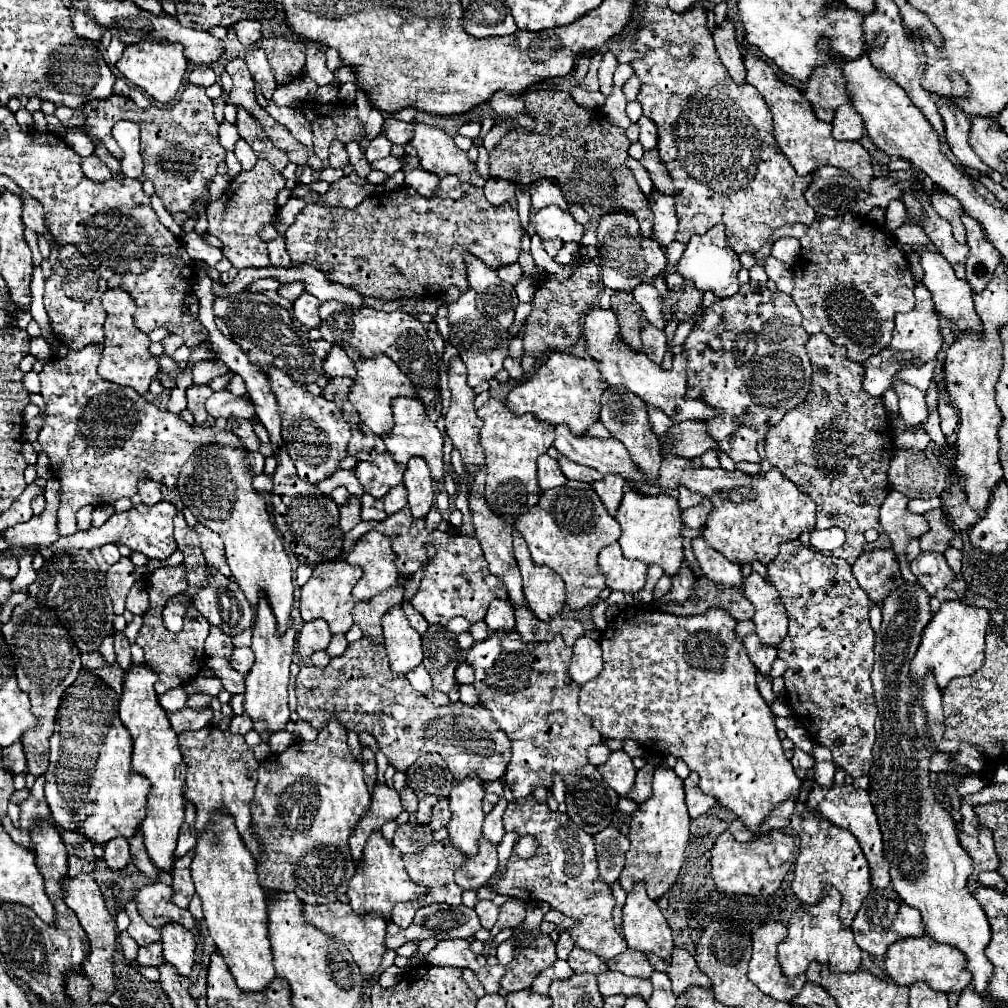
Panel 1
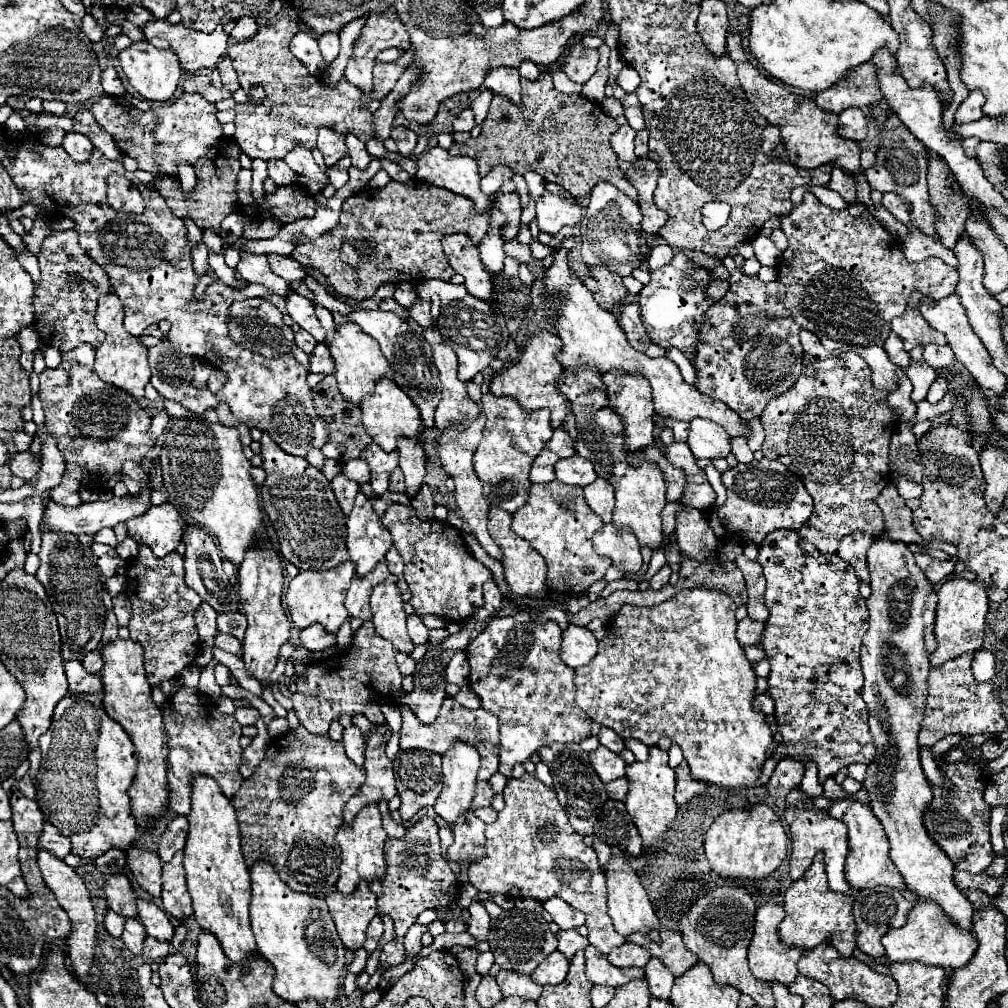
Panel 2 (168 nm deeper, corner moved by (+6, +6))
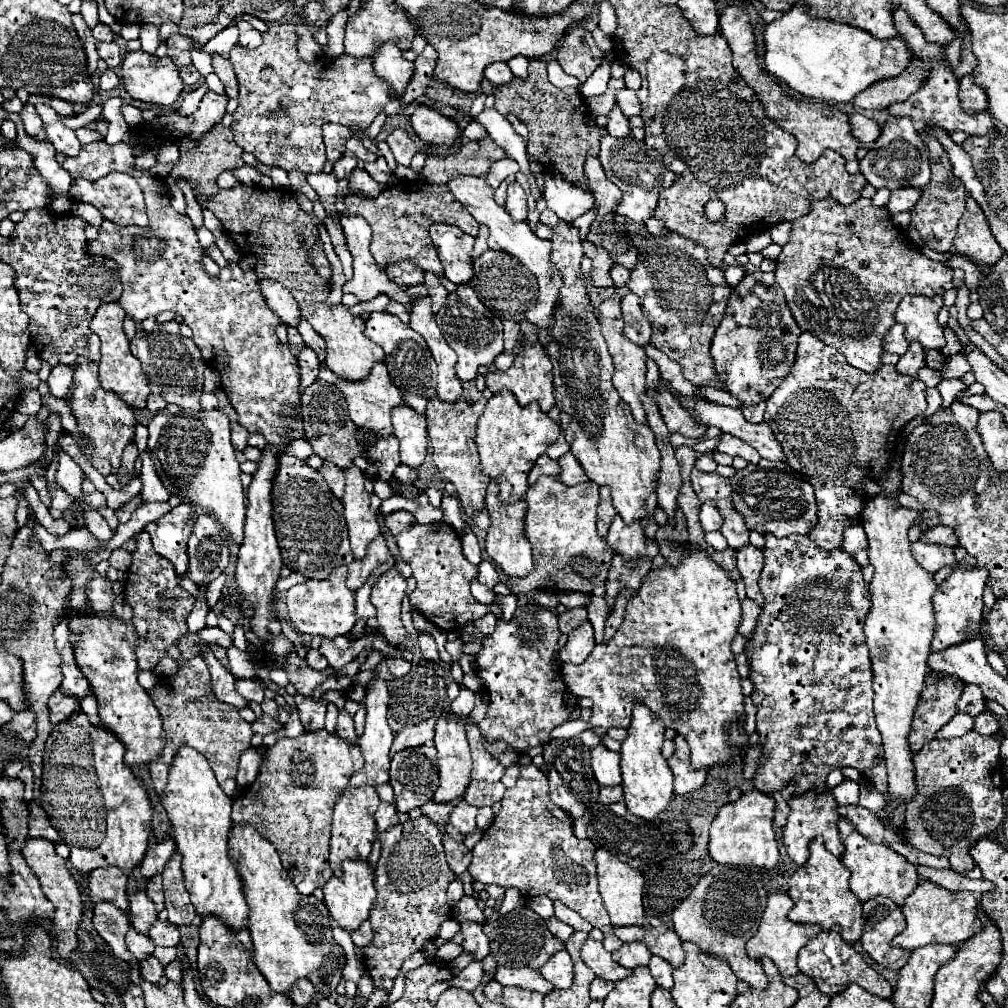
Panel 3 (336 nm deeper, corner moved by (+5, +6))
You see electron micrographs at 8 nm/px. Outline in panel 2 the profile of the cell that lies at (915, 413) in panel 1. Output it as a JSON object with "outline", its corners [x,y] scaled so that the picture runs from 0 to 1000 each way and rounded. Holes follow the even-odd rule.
{"outline":[[[801,190],[797,202],[777,214],[775,228],[783,238],[773,260],[777,262],[773,280],[781,284],[779,306],[787,310],[795,325],[809,329],[820,347],[840,349],[846,343],[862,361],[866,383],[888,389],[892,385],[890,363],[882,359],[876,345],[884,329],[884,315],[898,310],[906,288],[916,286],[916,292],[924,296],[945,292],[949,268],[932,256],[902,260],[894,250],[894,240],[868,218],[858,202],[826,208]]]}

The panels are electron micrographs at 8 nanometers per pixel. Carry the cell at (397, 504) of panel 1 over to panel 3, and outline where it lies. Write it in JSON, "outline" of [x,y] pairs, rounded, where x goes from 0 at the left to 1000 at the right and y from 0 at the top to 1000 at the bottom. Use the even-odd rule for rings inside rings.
{"outline":[[[397,460],[397,462],[393,464],[393,468],[391,468],[391,474],[393,474],[395,478],[403,478],[403,480],[409,480],[409,478],[415,474],[415,468],[413,468],[411,464],[403,462],[403,460]]]}

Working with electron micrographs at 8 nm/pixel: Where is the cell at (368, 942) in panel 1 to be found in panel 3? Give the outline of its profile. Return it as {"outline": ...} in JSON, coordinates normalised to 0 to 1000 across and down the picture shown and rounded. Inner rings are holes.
{"outline":[[[343,853],[339,855],[339,871],[329,869],[323,879],[319,881],[321,885],[321,897],[327,905],[327,909],[343,923],[351,925],[361,913],[365,913],[367,901],[373,893],[373,883],[371,883],[371,861],[367,859],[365,853]]]}

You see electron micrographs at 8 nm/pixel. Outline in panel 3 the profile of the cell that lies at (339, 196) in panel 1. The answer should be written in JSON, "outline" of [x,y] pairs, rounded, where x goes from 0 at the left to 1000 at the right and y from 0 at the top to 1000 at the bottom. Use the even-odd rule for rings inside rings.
{"outline":[[[234,183],[232,187],[218,188],[216,192],[202,196],[194,194],[200,206],[212,210],[212,214],[220,220],[224,232],[234,240],[236,248],[242,254],[250,254],[256,258],[252,270],[256,276],[272,276],[282,286],[286,286],[296,300],[300,315],[310,321],[310,325],[323,339],[323,365],[343,377],[359,377],[365,373],[369,361],[373,357],[381,357],[381,349],[375,341],[361,333],[361,317],[351,313],[341,302],[325,304],[327,280],[315,274],[313,266],[308,262],[306,248],[317,238],[315,220],[310,212],[298,208],[296,200],[288,187],[270,187],[262,188],[258,185],[246,187],[242,183]]]}

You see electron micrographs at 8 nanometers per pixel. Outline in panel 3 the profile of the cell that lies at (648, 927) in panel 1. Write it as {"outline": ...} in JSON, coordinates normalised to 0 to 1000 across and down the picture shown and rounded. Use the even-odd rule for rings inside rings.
{"outline":[[[593,841],[589,845],[589,855],[591,855],[591,867],[593,867],[593,881],[595,881],[599,899],[603,903],[603,909],[607,913],[607,919],[643,919],[639,911],[639,899],[637,899],[637,879],[639,879],[637,867],[631,861],[615,855],[601,841]]]}

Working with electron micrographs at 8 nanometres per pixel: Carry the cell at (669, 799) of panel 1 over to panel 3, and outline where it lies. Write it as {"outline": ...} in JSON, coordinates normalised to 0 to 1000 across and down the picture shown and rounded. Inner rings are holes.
{"outline":[[[629,698],[627,704],[627,718],[623,722],[623,730],[617,736],[615,744],[615,762],[617,762],[617,782],[619,782],[619,796],[623,804],[639,813],[649,813],[657,804],[661,804],[667,792],[667,776],[669,770],[663,762],[663,756],[655,748],[655,740],[659,734],[659,716],[649,710],[641,700]]]}

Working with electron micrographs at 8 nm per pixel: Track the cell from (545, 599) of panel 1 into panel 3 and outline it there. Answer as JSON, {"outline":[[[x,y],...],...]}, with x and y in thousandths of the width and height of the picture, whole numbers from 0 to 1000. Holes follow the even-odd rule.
{"outline":[[[486,476],[484,480],[484,490],[482,490],[482,502],[486,508],[486,524],[484,524],[484,532],[482,532],[482,548],[484,552],[492,558],[492,562],[496,565],[500,565],[504,571],[522,571],[528,567],[528,544],[526,538],[520,532],[520,514],[522,514],[522,506],[524,500],[520,496],[514,496],[510,500],[502,500],[494,494],[494,478]]]}

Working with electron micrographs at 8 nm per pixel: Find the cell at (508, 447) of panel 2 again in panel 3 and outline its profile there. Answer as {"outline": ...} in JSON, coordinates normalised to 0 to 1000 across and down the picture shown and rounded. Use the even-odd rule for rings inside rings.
{"outline":[[[498,387],[484,397],[472,421],[472,442],[476,448],[478,466],[486,474],[494,476],[496,496],[506,500],[518,496],[524,486],[522,474],[526,464],[530,462],[532,454],[540,450],[546,440],[552,438],[554,433],[556,421],[544,415],[544,411],[534,405],[534,401],[524,401],[518,405],[506,387]]]}

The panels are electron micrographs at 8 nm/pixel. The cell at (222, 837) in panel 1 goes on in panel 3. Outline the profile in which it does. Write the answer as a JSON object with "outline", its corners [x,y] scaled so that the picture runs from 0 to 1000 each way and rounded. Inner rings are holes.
{"outline":[[[179,740],[167,766],[167,778],[159,788],[169,817],[175,843],[181,847],[181,865],[190,899],[198,911],[216,909],[230,923],[246,917],[246,897],[242,893],[238,869],[226,853],[226,827],[230,792],[220,786],[206,754],[188,740]]]}

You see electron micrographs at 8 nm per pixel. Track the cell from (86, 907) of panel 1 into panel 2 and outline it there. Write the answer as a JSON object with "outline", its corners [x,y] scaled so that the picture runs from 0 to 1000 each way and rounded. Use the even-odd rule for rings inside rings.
{"outline":[[[41,843],[37,849],[37,857],[39,857],[39,863],[43,867],[45,877],[53,883],[57,895],[68,907],[70,929],[66,931],[66,942],[68,942],[68,950],[70,950],[70,958],[72,958],[74,968],[84,970],[90,964],[92,948],[94,948],[94,935],[96,935],[96,915],[94,915],[94,903],[92,903],[92,897],[88,891],[88,883],[86,883],[82,871],[68,857],[51,849],[49,845]]]}

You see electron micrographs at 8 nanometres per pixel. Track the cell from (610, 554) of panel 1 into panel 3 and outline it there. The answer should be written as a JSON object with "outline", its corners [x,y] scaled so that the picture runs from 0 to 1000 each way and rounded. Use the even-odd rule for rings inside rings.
{"outline":[[[615,510],[609,512],[605,520],[605,528],[601,538],[609,548],[619,550],[619,554],[637,554],[639,552],[639,542],[641,534],[637,528],[635,516],[629,516],[627,520],[621,520]]]}

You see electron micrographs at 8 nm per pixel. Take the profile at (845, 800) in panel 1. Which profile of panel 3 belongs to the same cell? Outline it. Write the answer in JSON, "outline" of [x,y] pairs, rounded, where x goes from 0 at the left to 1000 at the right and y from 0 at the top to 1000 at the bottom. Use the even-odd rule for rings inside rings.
{"outline":[[[833,812],[831,815],[831,825],[833,825],[833,833],[837,837],[837,847],[835,847],[835,857],[839,861],[843,861],[845,871],[843,871],[843,881],[849,887],[849,891],[853,895],[859,895],[863,891],[869,889],[879,889],[885,895],[889,895],[893,901],[897,899],[897,893],[901,889],[901,885],[905,885],[911,877],[911,867],[909,867],[909,859],[903,857],[899,851],[895,851],[893,847],[889,847],[887,843],[883,843],[877,837],[865,837],[861,835],[857,829],[853,829],[849,825],[849,821]]]}

